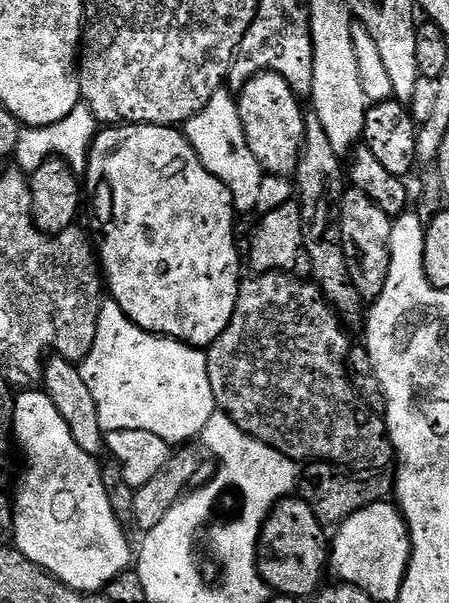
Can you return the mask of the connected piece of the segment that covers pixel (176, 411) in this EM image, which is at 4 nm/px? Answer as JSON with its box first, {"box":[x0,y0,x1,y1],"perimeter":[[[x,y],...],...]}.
{"box":[79,301,218,445],"perimeter":[[[111,301],[101,302],[98,333],[90,353],[79,364],[79,369],[94,396],[94,405],[98,405],[98,421],[105,433],[122,429],[146,429],[146,433],[155,433],[162,437],[162,441],[183,445],[203,436],[206,421],[210,421],[210,417],[218,411],[216,398],[210,389],[207,354],[201,348],[142,330],[118,304]]]}

